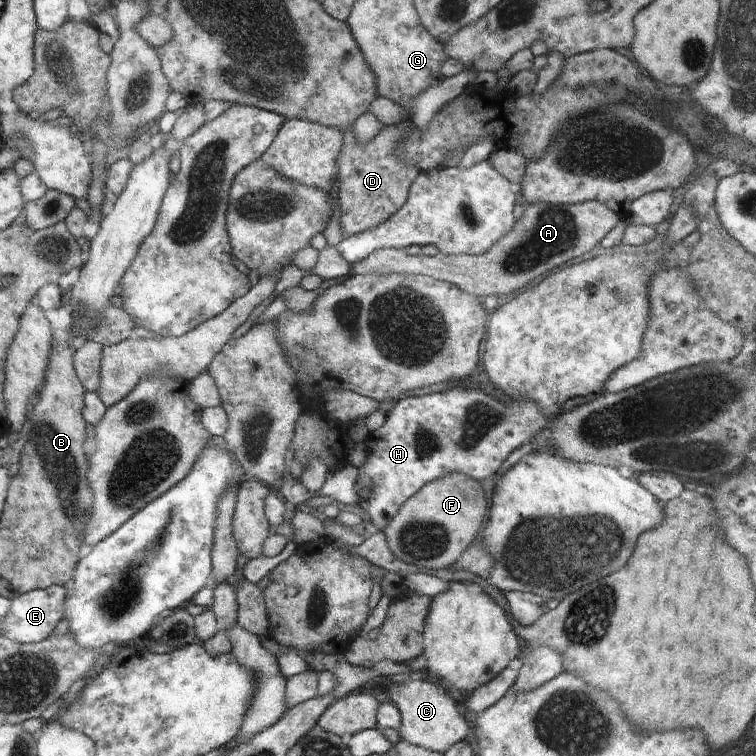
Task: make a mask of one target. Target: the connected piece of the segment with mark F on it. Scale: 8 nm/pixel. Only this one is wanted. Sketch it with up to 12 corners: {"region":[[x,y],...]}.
{"region":[[450,471],[382,531],[420,572],[451,568],[488,512],[480,481]]}

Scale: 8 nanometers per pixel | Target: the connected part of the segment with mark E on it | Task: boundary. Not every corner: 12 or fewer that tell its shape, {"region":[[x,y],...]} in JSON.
{"region":[[34,589],[11,600],[3,634],[37,643],[65,616],[69,590]]}

